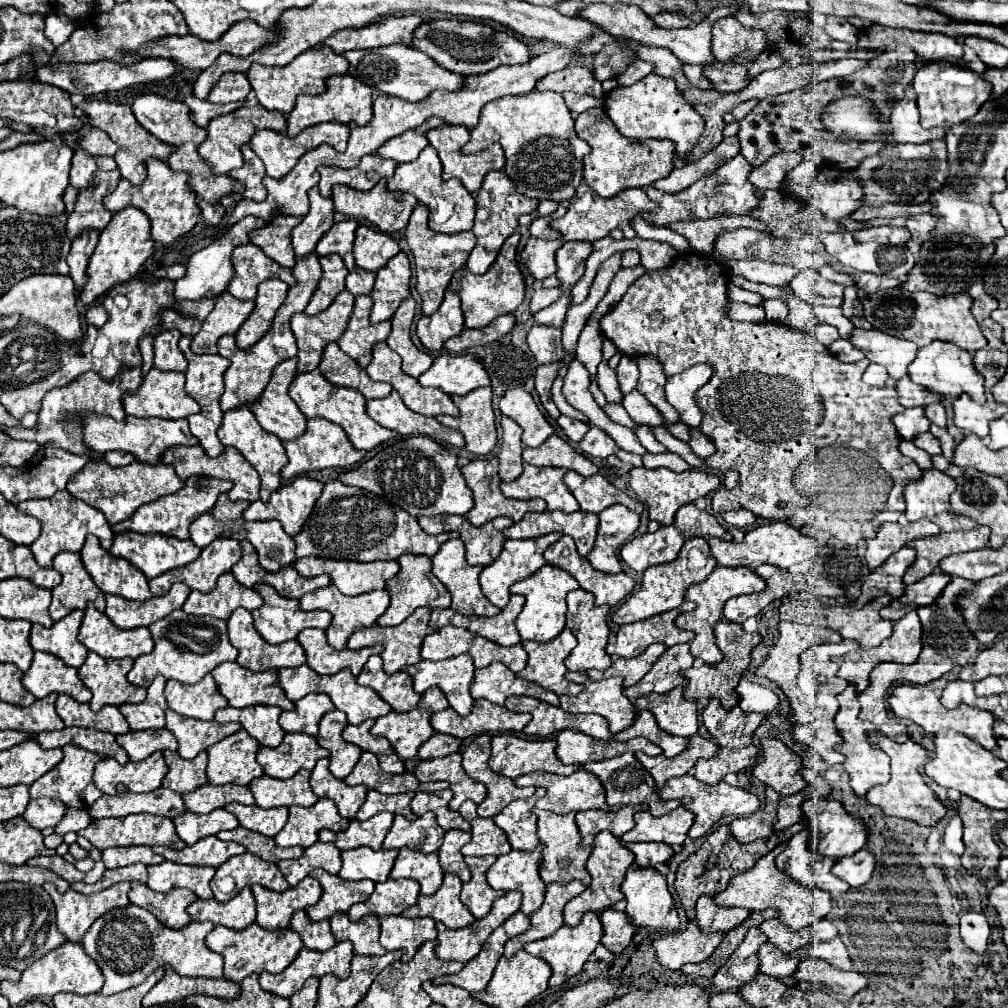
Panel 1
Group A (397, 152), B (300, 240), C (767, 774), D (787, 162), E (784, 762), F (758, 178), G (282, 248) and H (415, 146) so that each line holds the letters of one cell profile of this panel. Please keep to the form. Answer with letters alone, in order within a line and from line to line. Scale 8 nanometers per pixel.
A H
B
C E
D F
G

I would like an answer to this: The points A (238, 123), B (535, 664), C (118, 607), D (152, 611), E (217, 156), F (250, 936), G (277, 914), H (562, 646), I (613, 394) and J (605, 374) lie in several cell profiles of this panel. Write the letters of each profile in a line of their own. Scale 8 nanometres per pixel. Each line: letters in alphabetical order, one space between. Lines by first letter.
A E
B H
C D
F
G
I J

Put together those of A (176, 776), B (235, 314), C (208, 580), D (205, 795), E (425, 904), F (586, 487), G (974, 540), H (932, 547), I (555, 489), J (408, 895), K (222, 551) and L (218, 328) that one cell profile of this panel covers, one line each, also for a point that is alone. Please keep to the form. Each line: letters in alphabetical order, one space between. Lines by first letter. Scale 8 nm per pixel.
A
B L
C K
D
E
F
G H
I
J

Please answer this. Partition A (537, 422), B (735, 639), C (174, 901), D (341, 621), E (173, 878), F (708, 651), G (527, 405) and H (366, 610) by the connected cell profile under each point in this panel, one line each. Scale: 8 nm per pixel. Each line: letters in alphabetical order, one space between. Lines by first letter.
A G
B
C
D H
E
F

